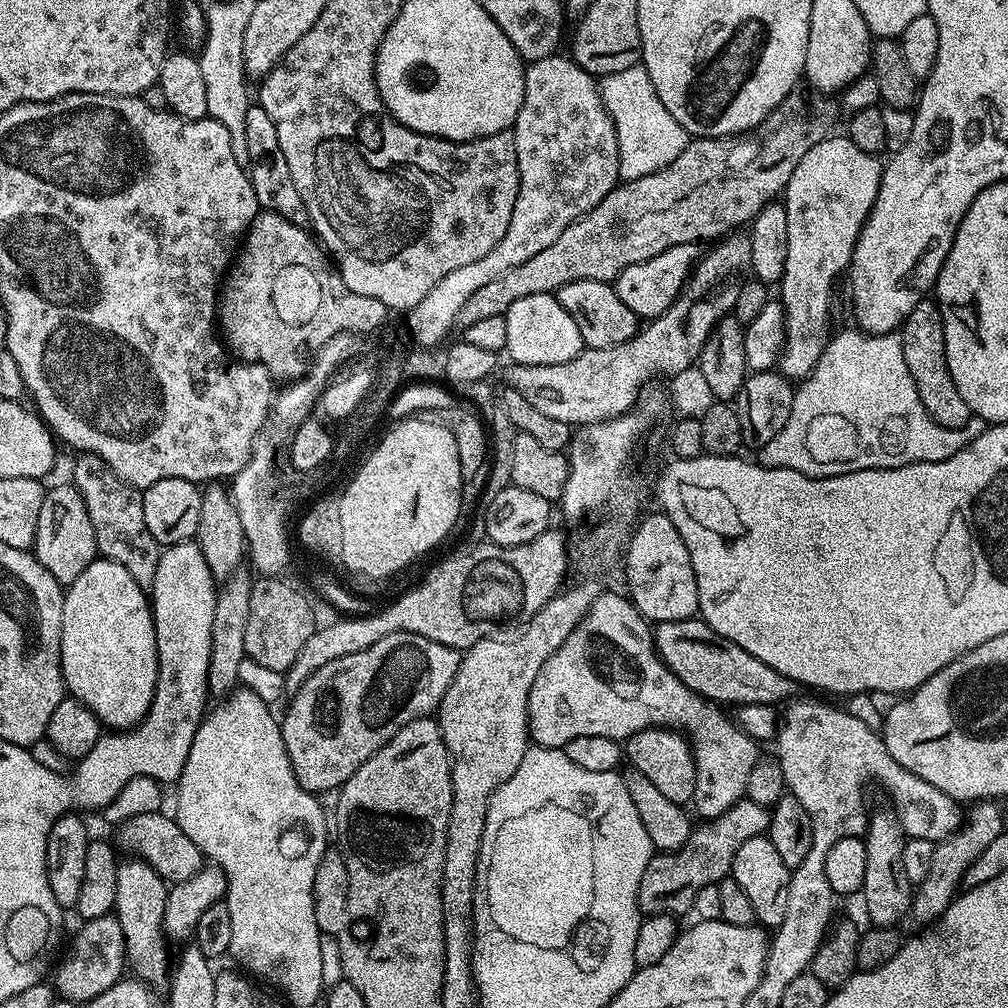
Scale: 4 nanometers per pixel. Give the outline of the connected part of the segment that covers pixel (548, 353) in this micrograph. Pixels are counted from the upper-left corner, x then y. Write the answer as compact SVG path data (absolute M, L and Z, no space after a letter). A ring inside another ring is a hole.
M553 293L530 294L530 298L518 298L514 306L504 313L506 318L506 356L512 364L525 364L526 366L558 366L558 362L570 362L585 347L582 334L578 334L578 325L574 318L562 310Z

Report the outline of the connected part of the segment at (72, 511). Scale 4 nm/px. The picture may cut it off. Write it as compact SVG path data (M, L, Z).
M63 482L61 486L45 491L42 498L42 510L38 510L38 528L34 555L50 574L62 586L67 586L97 559L94 526L90 523L90 514L86 514L86 502L72 482Z

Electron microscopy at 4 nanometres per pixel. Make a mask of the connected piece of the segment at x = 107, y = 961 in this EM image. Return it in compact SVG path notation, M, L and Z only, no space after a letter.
M115 915L86 920L79 926L81 928L77 930L64 961L55 965L54 992L57 997L66 1000L87 1002L98 998L98 994L110 990L110 986L122 979L126 972L126 953L122 926L116 921Z

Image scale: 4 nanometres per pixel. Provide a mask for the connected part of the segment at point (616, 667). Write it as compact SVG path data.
M601 591L596 597L595 602L590 606L590 610L582 618L582 622L578 622L578 626L570 634L570 638L566 638L566 642L562 642L562 646L558 646L558 650L554 650L554 654L550 654L550 658L546 658L546 662L538 670L538 678L534 678L534 686L530 686L530 698L528 699L528 730L530 740L537 748L563 748L566 742L570 742L574 738L578 738L582 734L598 734L602 738L610 738L626 742L635 733L646 730L647 728L671 728L679 730L686 737L689 744L692 745L692 757L696 763L696 795L694 797L694 805L696 804L695 815L704 820L714 820L716 816L722 814L726 810L730 810L730 806L734 806L734 802L745 799L744 791L746 790L746 781L750 778L750 770L754 770L754 766L761 759L762 753L759 752L757 741L751 736L747 736L736 723L731 715L728 716L721 705L708 700L705 696L699 696L694 690L690 690L683 682L665 666L663 660L656 652L656 641L654 639L654 628L649 621L636 607L632 605L631 599L627 595L619 596L616 592Z

